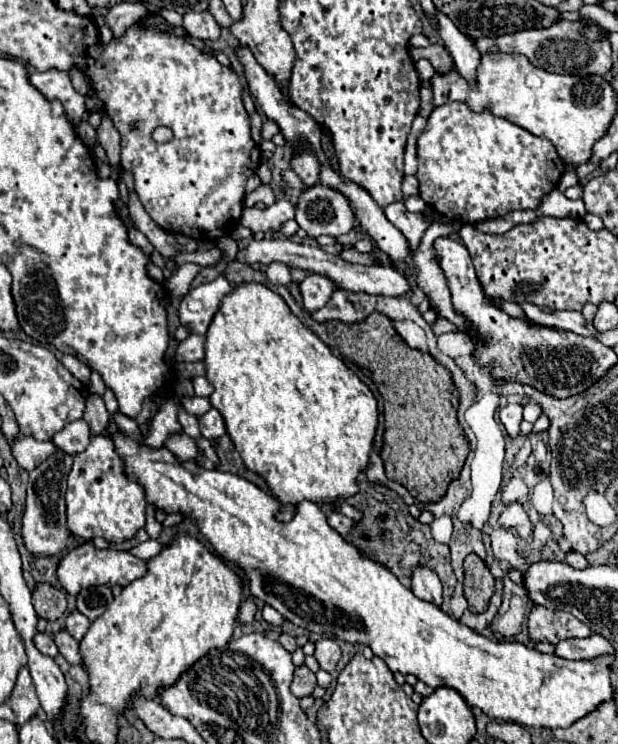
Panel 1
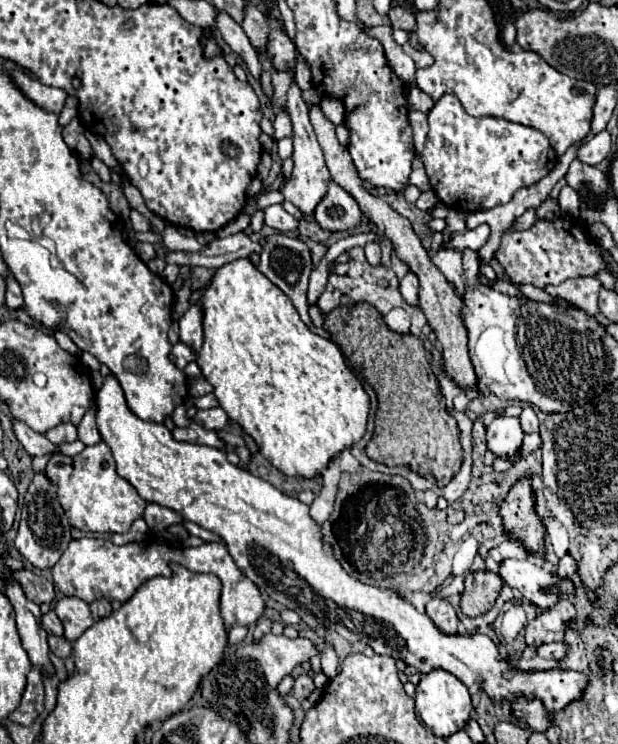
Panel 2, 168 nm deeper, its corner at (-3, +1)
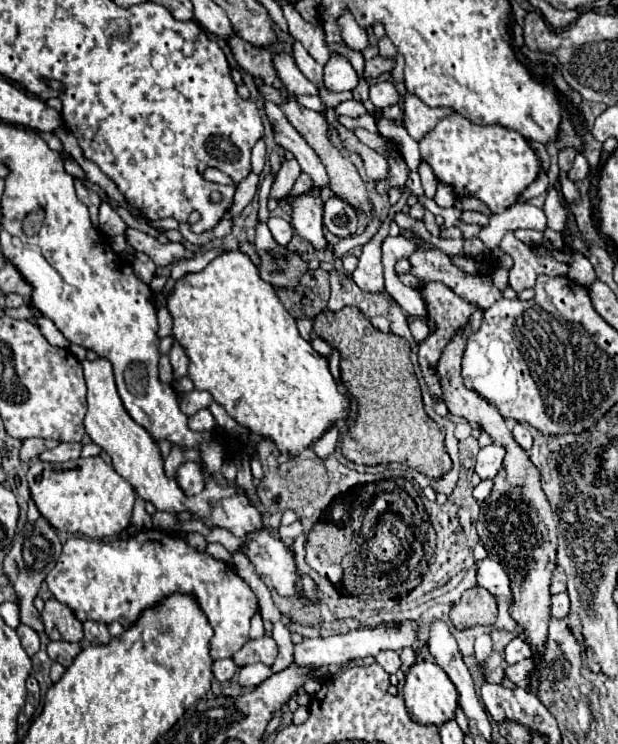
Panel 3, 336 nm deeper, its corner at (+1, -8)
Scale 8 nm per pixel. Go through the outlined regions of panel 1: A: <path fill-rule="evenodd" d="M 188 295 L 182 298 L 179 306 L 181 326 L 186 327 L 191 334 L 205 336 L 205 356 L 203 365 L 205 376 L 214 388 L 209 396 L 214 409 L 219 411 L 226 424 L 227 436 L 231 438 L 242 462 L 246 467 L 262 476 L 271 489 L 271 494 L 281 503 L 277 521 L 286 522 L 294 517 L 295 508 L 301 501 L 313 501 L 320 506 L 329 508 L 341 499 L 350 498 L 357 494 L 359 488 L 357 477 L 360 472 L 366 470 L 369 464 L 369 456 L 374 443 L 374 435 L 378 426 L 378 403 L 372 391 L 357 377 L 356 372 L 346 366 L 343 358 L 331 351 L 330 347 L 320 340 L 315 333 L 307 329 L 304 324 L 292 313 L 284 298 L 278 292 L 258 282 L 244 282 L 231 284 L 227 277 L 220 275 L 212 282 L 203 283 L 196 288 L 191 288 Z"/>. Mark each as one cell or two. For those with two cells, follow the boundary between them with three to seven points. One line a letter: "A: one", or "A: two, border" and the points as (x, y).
A: two, border (234, 285), (219, 301), (219, 307), (213, 314), (204, 333), (205, 335)

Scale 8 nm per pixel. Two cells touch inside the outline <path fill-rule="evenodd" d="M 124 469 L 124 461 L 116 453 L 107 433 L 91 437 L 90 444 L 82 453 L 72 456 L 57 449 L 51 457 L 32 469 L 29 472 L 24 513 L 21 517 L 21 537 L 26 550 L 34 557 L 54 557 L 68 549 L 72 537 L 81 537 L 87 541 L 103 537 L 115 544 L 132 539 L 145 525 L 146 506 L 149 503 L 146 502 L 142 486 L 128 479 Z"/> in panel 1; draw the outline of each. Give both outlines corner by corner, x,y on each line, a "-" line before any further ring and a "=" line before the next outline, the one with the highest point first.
107,433
91,437
86,450
73,455
72,469
67,475
67,491
64,495
67,508
68,530
72,537
87,541
103,537
119,544
130,540
146,521
146,496
144,489
128,479
124,461
116,453
=
62,449
52,454
29,472
24,513
21,517
21,537
24,547
34,557
54,557
68,549
69,539
67,508
64,495
67,491
67,475
72,469
73,456

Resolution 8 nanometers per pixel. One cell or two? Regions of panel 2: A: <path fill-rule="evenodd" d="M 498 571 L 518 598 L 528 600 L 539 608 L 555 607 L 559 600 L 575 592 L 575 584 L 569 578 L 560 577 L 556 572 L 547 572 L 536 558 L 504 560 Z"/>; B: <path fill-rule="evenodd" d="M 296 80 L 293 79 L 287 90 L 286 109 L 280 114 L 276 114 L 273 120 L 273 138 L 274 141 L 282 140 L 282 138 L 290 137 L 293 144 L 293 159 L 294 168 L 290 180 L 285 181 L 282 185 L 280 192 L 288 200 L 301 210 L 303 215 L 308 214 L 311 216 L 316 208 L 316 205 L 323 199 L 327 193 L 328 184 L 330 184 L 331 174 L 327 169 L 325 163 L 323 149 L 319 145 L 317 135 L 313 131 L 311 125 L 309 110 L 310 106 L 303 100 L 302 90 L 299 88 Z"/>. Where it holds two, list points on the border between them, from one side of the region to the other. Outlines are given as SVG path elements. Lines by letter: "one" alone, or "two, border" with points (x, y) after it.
A: one
B: two, border (285, 109), (291, 124), (290, 137)

